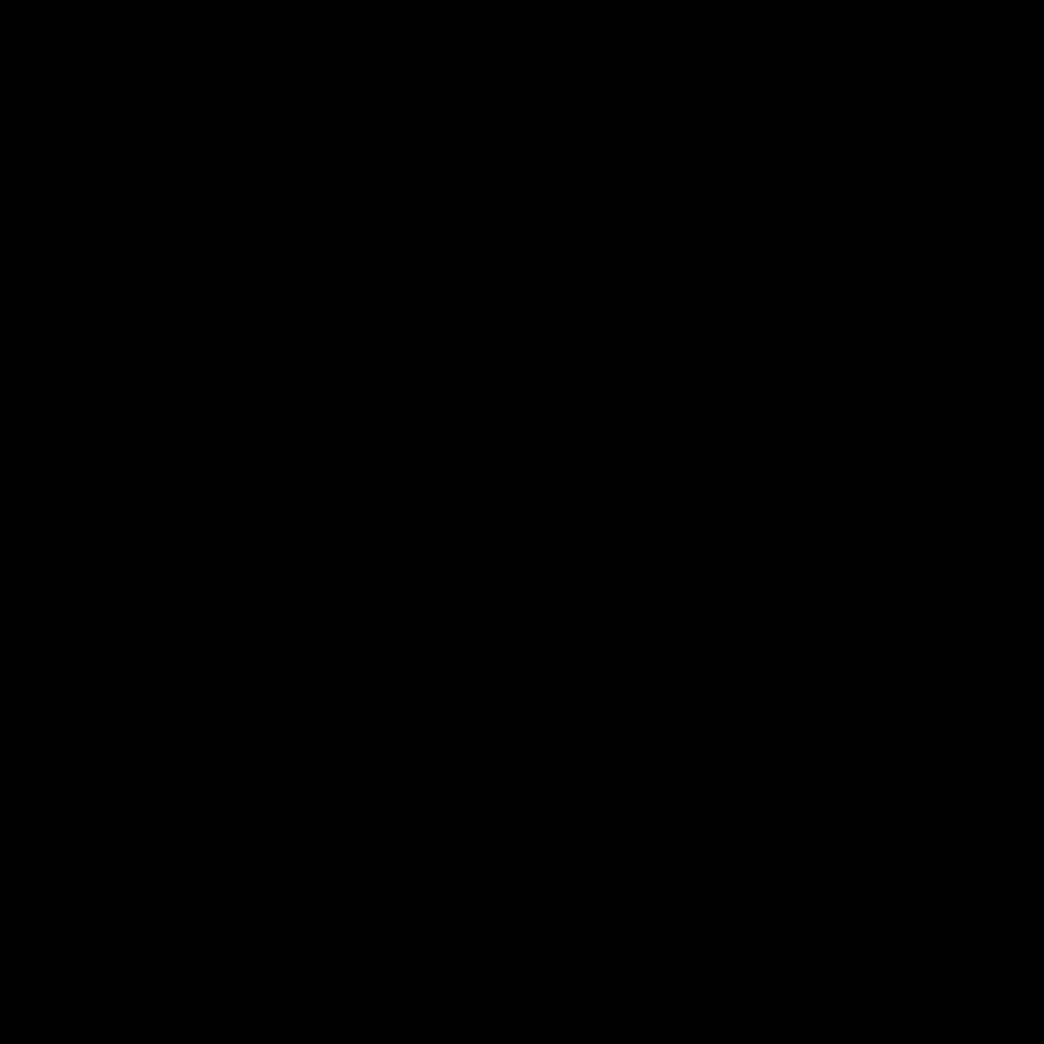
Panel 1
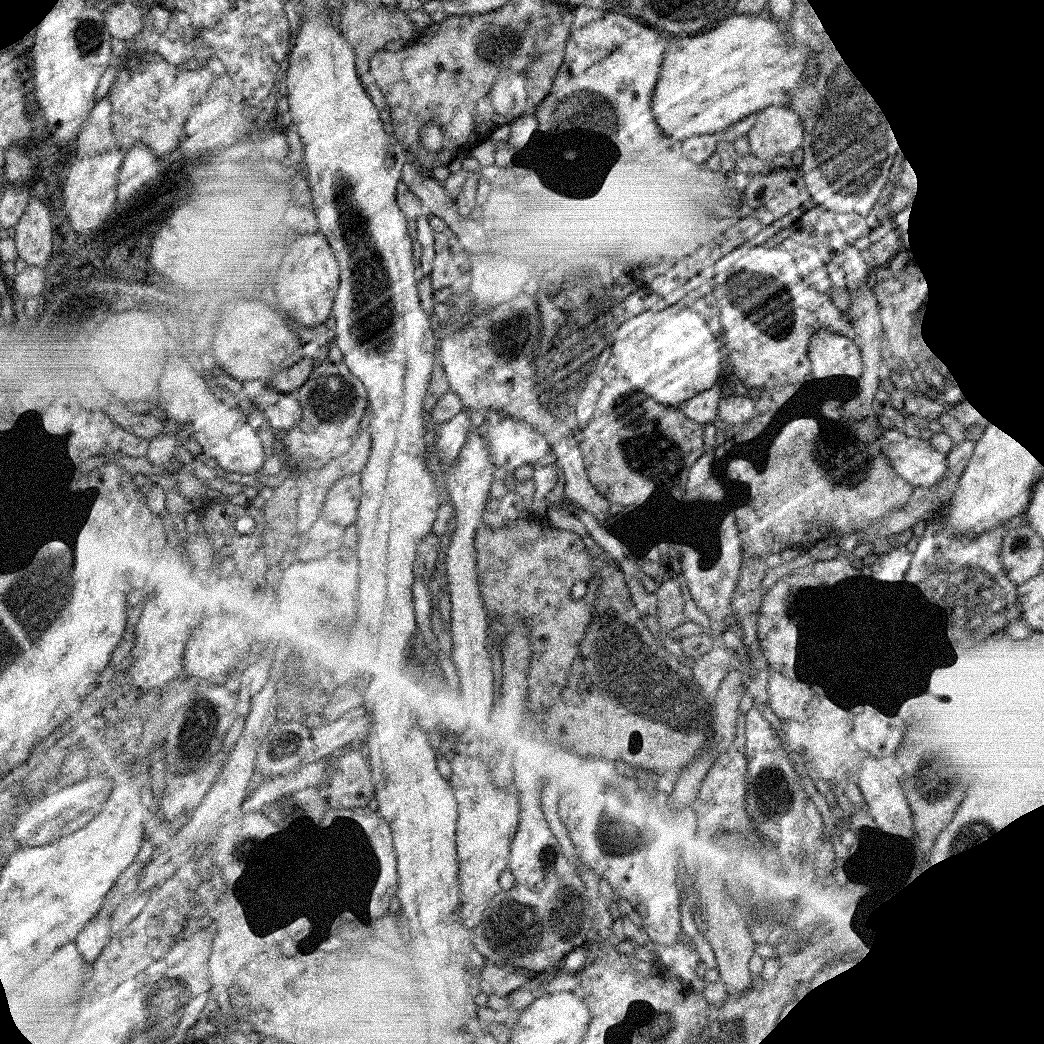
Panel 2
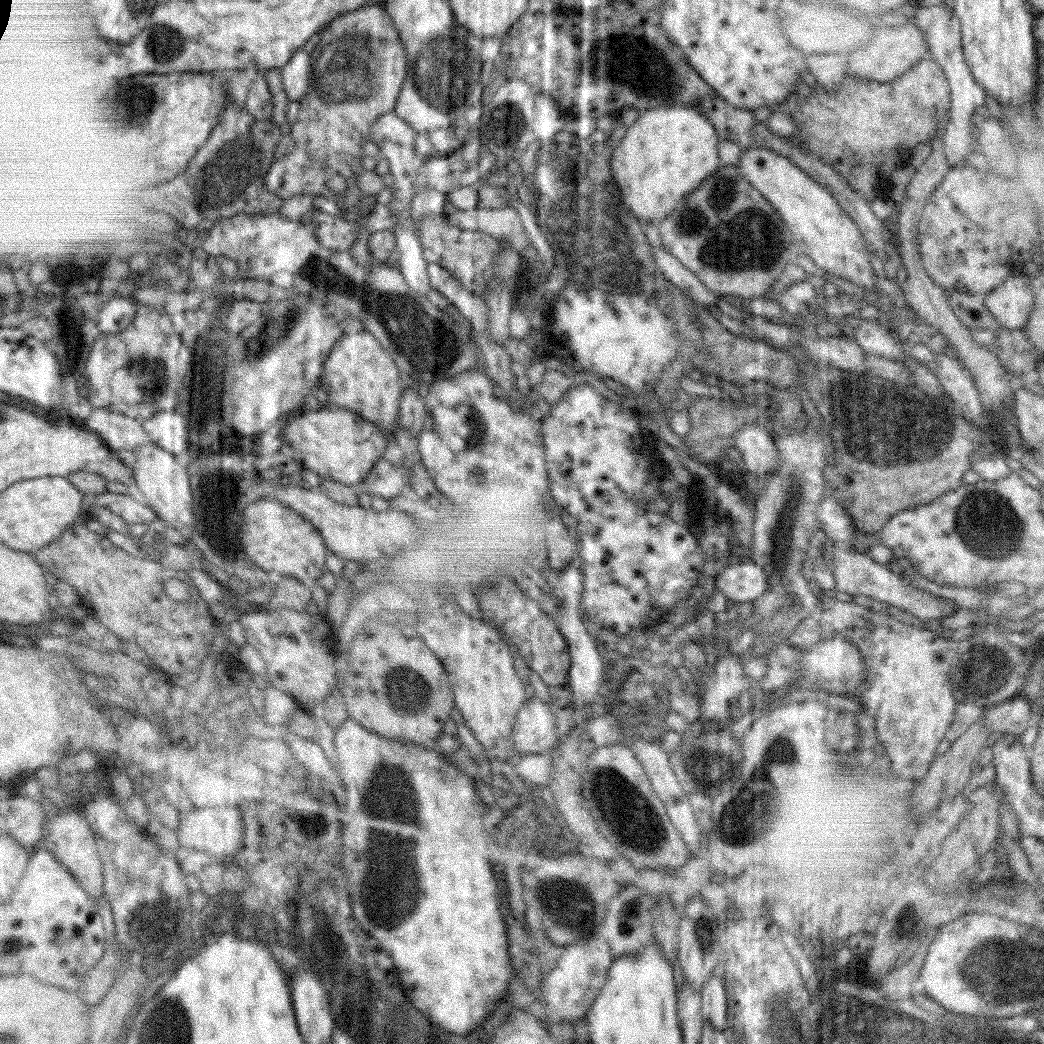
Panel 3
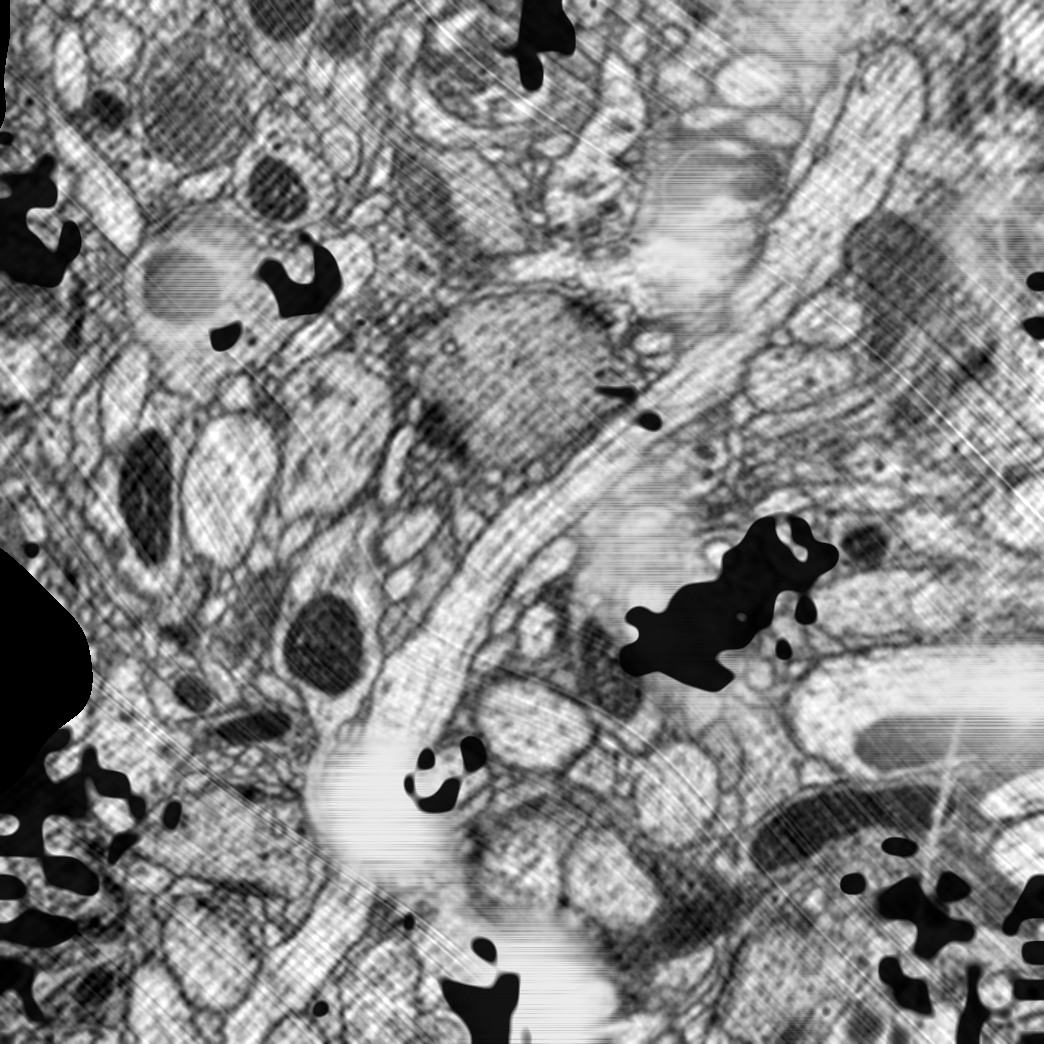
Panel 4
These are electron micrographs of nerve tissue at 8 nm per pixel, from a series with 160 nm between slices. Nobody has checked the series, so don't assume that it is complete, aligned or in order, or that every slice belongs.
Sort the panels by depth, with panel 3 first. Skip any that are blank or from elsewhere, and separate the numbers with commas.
3, 2, 4

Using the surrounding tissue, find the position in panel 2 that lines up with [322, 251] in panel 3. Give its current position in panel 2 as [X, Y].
[365, 167]

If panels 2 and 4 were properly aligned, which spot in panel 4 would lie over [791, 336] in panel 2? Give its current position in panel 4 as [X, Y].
[144, 414]

